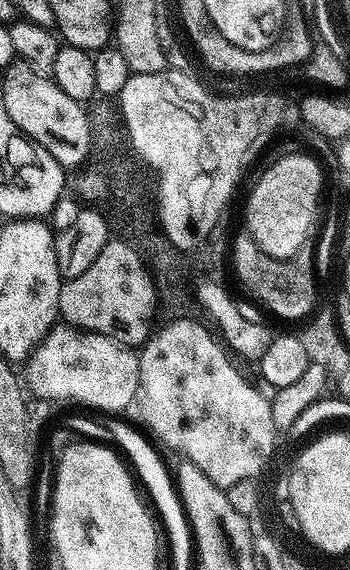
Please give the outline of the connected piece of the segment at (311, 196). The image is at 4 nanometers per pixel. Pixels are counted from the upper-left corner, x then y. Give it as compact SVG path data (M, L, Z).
M304 153L285 154L275 163L265 168L266 172L258 179L258 184L250 191L250 200L246 203L245 230L268 253L277 259L292 257L304 243L311 238L310 226L318 215L318 198L322 195L322 167L310 155Z

